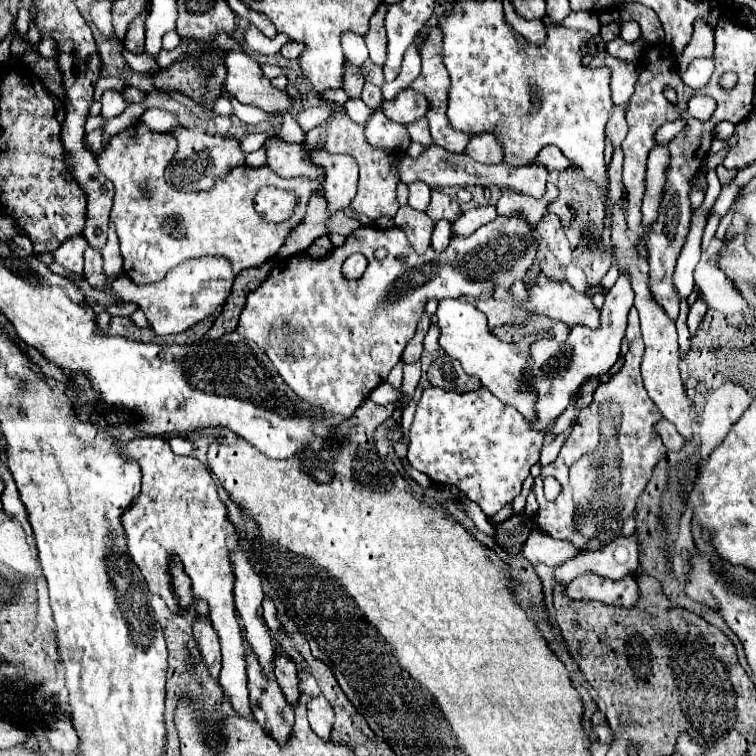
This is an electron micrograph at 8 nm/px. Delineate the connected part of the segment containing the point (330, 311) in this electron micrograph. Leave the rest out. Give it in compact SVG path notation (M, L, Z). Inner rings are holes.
M498 215L496 221L478 227L470 237L452 237L450 247L444 253L428 249L424 255L416 255L408 245L402 229L360 227L346 243L330 251L322 259L306 259L294 255L276 265L270 277L246 297L246 305L240 313L236 331L246 339L252 339L266 351L276 371L288 383L288 387L308 401L326 411L326 415L354 415L354 411L368 399L370 391L386 381L390 369L400 361L404 347L416 333L416 325L424 313L428 299L444 297L470 297L482 299L498 289L508 291L516 279L524 279L536 257L538 243L532 237L530 225L520 217ZM386 247L388 257L378 261L374 251ZM352 253L362 253L368 259L368 269L358 281L346 281L342 277L342 263Z

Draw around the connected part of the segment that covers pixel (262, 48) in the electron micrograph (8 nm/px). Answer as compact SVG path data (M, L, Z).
M258 31L258 41L246 41L254 51L262 53L262 55L276 55L280 51L280 47L288 41L286 35L278 33L276 39L268 39L262 31Z

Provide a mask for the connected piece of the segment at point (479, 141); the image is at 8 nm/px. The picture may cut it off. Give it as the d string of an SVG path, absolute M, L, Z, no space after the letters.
M478 135L472 137L464 149L464 155L470 155L472 159L480 163L500 163L502 161L502 147L496 147L496 139L492 135Z

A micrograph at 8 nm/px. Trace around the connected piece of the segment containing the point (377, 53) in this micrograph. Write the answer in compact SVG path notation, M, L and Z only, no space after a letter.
M380 5L376 9L376 13L372 15L370 19L370 27L368 33L366 33L366 47L370 51L370 59L376 63L376 65L384 65L386 61L386 45L388 45L388 37L386 37L386 29L384 29L384 17L386 17L386 11L388 11L388 5Z

